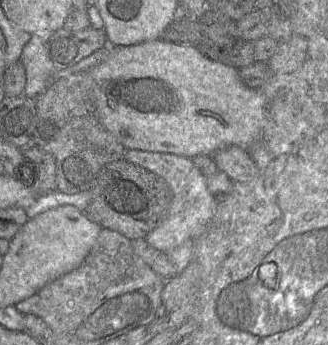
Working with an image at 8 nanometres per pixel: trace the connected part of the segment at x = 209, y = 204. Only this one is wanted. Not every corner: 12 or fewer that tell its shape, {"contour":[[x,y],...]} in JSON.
{"contour":[[126,149],[123,159],[162,177],[168,215],[145,238],[167,253],[196,241],[218,200],[190,158]]}

